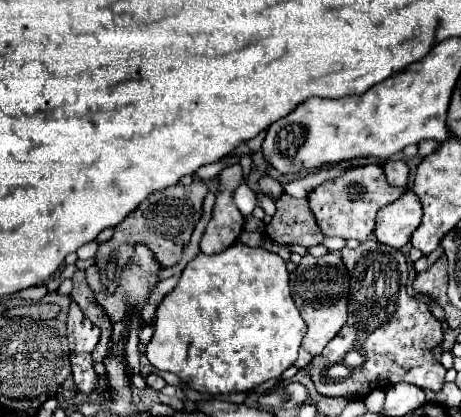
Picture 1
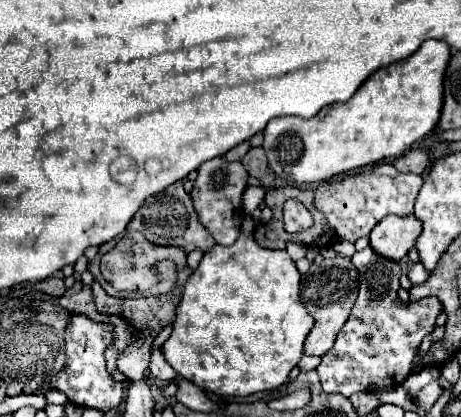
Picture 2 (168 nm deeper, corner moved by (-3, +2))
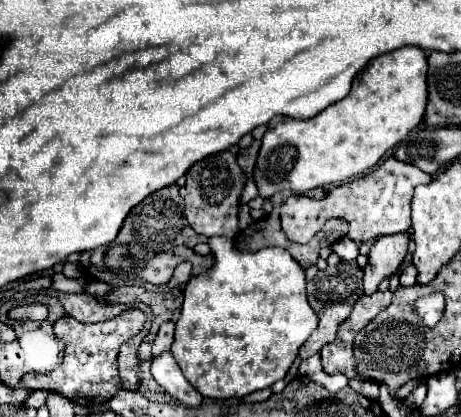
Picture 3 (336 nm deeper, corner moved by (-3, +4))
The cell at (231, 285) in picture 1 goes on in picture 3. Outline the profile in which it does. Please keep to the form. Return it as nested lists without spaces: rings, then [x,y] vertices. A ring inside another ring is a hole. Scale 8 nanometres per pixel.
[[[214,236],[208,240],[210,244],[210,250],[214,254],[214,264],[212,268],[208,268],[204,274],[198,274],[198,276],[192,276],[186,284],[186,290],[184,290],[184,301],[180,309],[180,318],[176,322],[176,338],[174,338],[174,344],[172,344],[172,356],[174,360],[178,362],[178,366],[182,368],[184,376],[188,378],[188,382],[204,396],[204,398],[211,398],[214,400],[226,400],[228,398],[242,398],[244,394],[248,392],[254,392],[262,390],[262,388],[270,388],[274,382],[282,380],[286,376],[286,372],[290,370],[294,358],[298,356],[298,350],[300,346],[304,344],[304,340],[314,332],[314,328],[318,326],[318,318],[314,314],[314,310],[310,308],[308,300],[306,300],[306,280],[304,280],[304,270],[300,264],[296,264],[296,260],[292,260],[292,256],[288,256],[288,250],[284,248],[264,248],[264,250],[258,250],[258,252],[242,252],[234,246],[234,242],[230,238],[224,238],[224,236]],[[216,354],[256,354],[256,362],[250,362],[252,358],[250,356],[216,356]],[[252,364],[256,366],[256,382],[252,380],[252,376],[248,376],[250,372],[246,368],[252,368]]]

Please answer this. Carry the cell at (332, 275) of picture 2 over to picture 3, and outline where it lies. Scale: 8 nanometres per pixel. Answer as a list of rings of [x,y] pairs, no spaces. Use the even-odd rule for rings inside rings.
[[[340,262],[336,266],[328,266],[326,270],[320,270],[314,280],[310,280],[306,284],[306,292],[308,292],[308,302],[310,306],[314,308],[314,312],[318,314],[318,328],[308,336],[308,340],[302,344],[300,348],[300,358],[310,358],[314,354],[320,352],[322,346],[334,342],[336,338],[336,332],[338,332],[338,326],[348,318],[348,314],[352,312],[354,304],[356,304],[356,298],[362,294],[362,278],[364,278],[364,272],[360,266],[352,264],[352,262]]]

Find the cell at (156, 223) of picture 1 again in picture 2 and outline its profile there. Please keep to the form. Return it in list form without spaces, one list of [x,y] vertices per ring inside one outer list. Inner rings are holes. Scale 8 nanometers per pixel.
[[[180,180],[174,182],[172,186],[168,186],[166,190],[162,190],[160,194],[146,198],[146,202],[140,206],[140,210],[130,220],[128,230],[138,230],[138,232],[146,234],[146,238],[152,244],[158,244],[158,246],[180,246],[186,252],[192,252],[196,248],[208,252],[216,244],[214,238],[208,234],[208,230],[204,230],[204,226],[198,222],[192,198],[190,198],[188,192],[184,192]]]

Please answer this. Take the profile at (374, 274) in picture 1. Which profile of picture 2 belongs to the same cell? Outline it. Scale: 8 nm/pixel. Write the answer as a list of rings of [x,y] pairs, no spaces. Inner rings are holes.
[[[366,248],[362,252],[356,252],[352,256],[352,264],[360,272],[358,300],[356,300],[356,304],[352,308],[352,316],[354,318],[346,320],[344,328],[336,336],[336,342],[334,342],[332,350],[322,356],[322,362],[316,368],[316,372],[320,376],[324,392],[338,392],[338,394],[344,394],[344,396],[350,396],[350,394],[354,394],[358,390],[374,392],[374,390],[398,388],[410,376],[412,358],[416,356],[416,350],[418,350],[422,338],[434,330],[434,322],[436,322],[436,316],[442,312],[442,304],[434,296],[432,298],[424,298],[424,302],[414,302],[414,304],[400,302],[400,298],[396,296],[398,286],[400,286],[398,278],[402,274],[400,272],[400,264],[378,256],[370,248]]]

